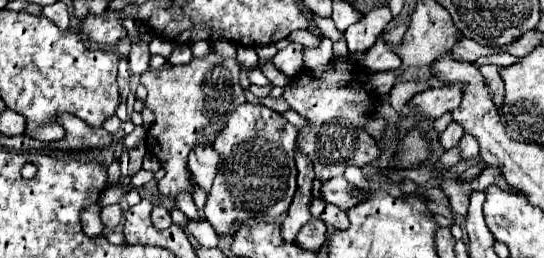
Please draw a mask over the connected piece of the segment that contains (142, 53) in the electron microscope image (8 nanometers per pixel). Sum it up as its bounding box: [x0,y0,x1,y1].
[128,44,150,74]

